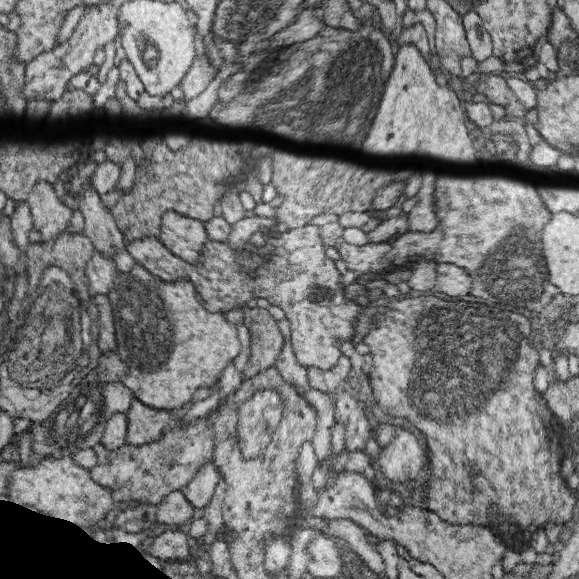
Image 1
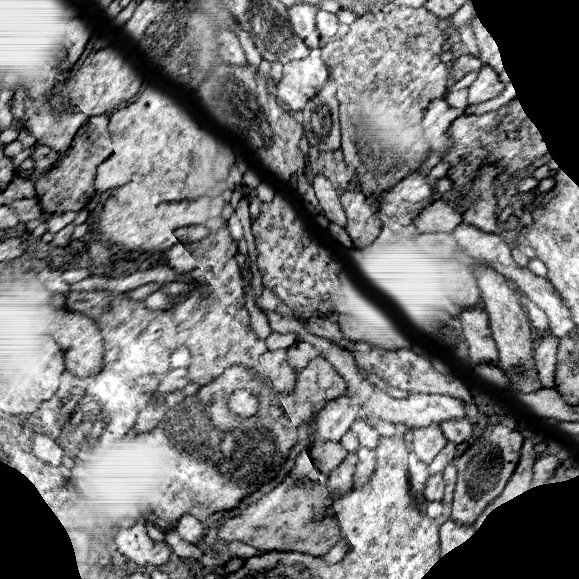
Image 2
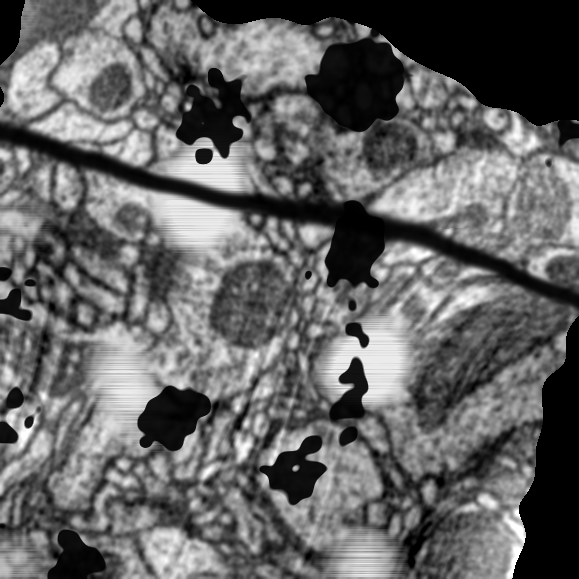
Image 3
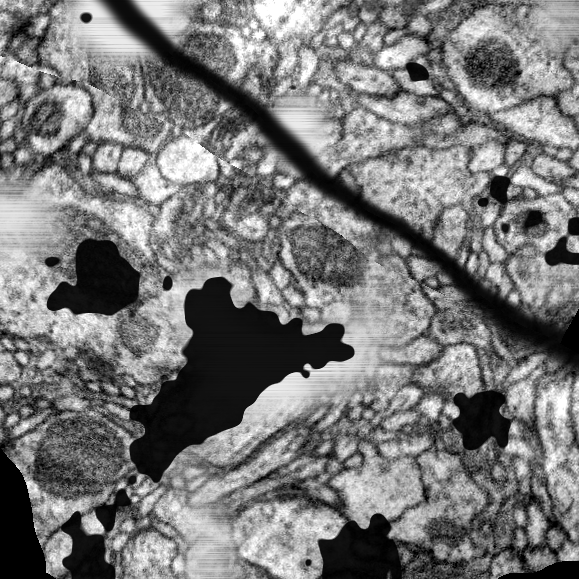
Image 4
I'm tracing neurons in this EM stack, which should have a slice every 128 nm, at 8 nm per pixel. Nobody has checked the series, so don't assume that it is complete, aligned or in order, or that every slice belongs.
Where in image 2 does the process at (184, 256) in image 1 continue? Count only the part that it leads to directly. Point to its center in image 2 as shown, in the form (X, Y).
(386, 72)

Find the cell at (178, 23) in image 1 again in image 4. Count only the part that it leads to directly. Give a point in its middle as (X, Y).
(54, 119)

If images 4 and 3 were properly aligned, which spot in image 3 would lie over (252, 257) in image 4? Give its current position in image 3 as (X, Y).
(322, 324)

